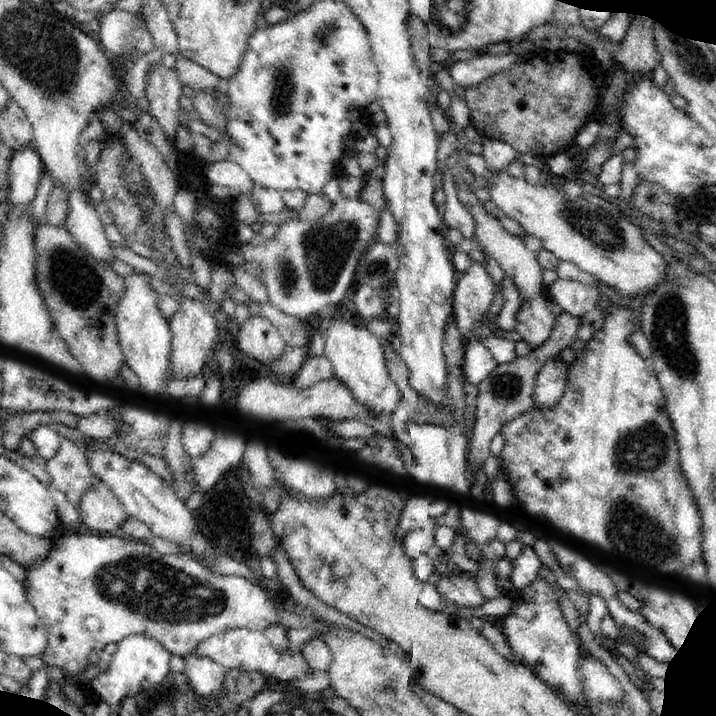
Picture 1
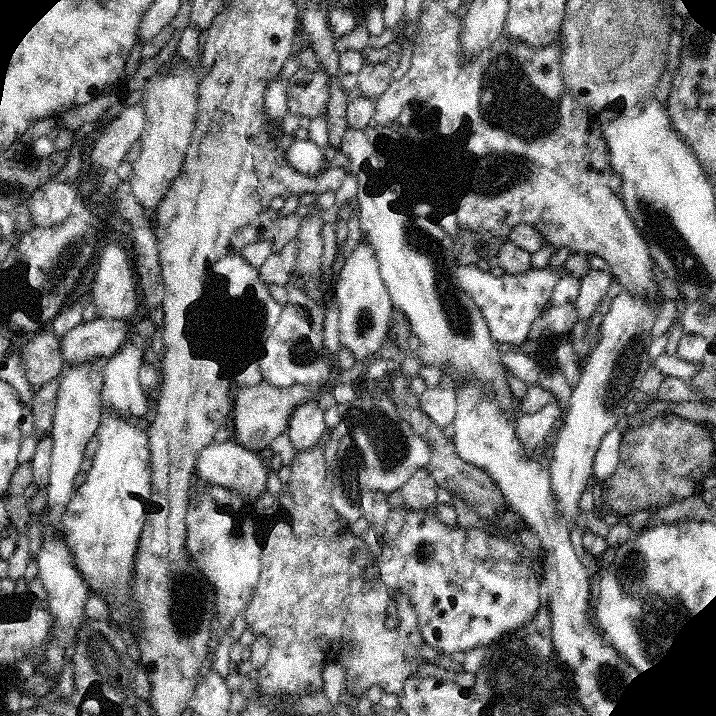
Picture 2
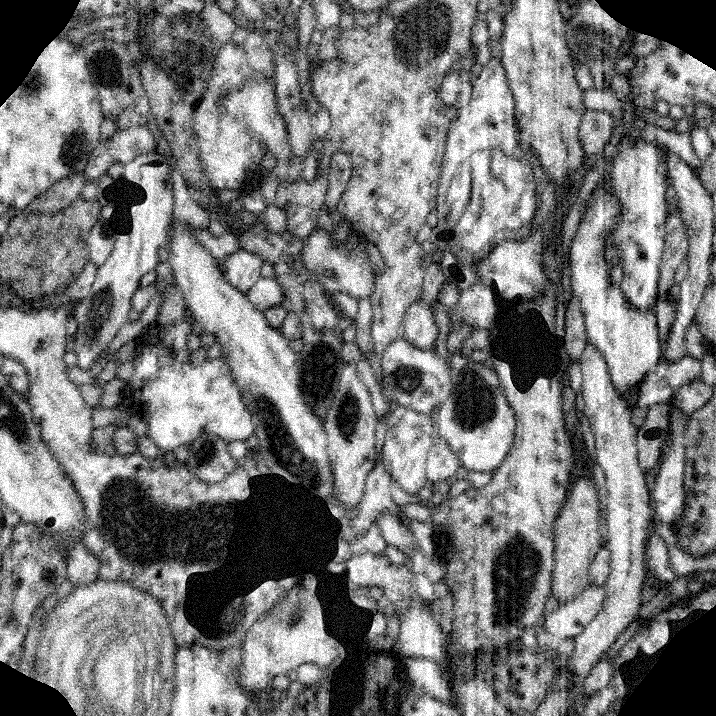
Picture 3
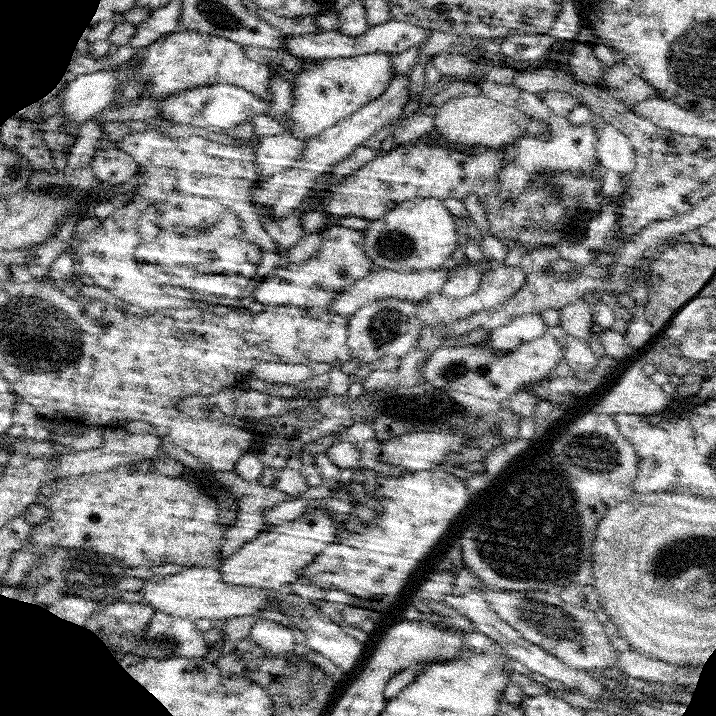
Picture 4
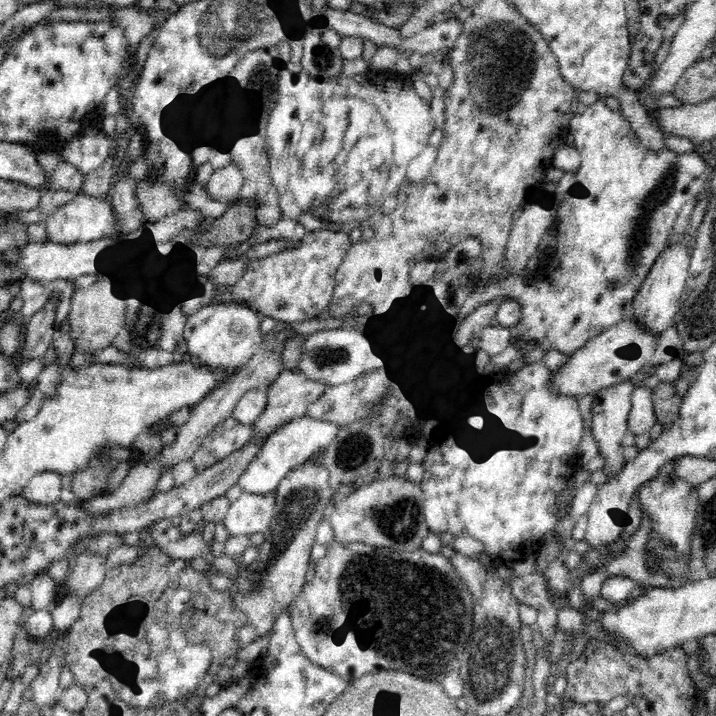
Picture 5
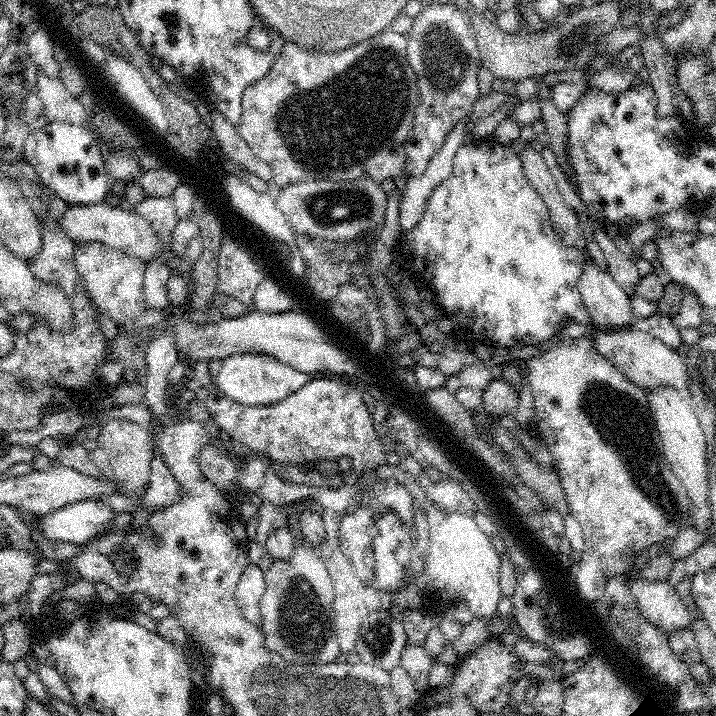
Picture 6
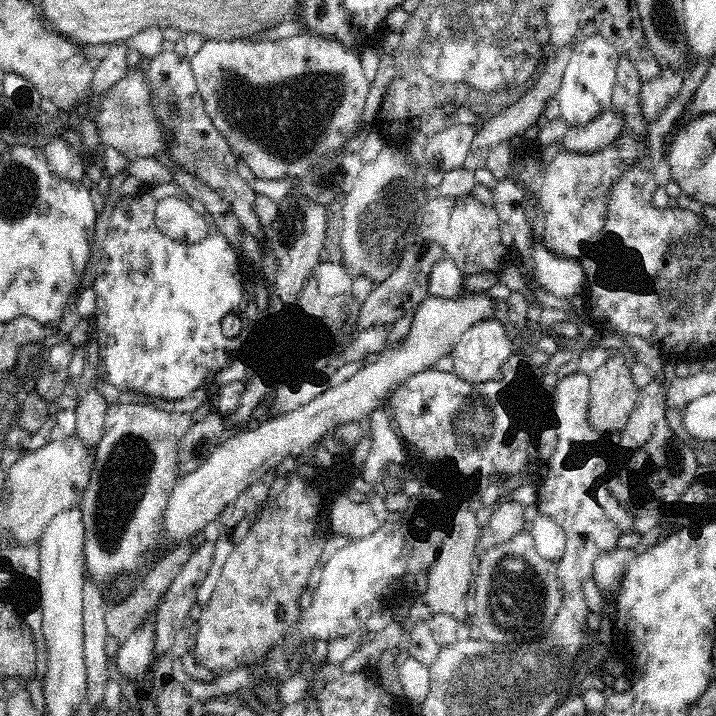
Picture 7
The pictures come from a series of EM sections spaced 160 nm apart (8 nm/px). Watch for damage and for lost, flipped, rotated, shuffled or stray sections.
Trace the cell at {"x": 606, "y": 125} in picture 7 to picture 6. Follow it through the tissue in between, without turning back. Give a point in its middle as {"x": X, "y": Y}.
{"x": 117, "y": 226}

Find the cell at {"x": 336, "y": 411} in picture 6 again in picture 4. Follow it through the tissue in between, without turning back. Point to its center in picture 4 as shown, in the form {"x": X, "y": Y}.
{"x": 340, "y": 261}

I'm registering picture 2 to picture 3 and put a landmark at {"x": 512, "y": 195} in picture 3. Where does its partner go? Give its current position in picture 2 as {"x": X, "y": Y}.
{"x": 201, "y": 530}

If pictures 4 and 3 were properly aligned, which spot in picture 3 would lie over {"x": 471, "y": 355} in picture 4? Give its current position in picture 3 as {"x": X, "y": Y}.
{"x": 359, "y": 460}

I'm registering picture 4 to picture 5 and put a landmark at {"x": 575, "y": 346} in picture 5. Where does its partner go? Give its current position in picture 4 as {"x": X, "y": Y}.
{"x": 247, "y": 548}

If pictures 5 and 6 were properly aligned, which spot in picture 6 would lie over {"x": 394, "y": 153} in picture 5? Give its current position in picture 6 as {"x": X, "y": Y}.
{"x": 444, "y": 537}

